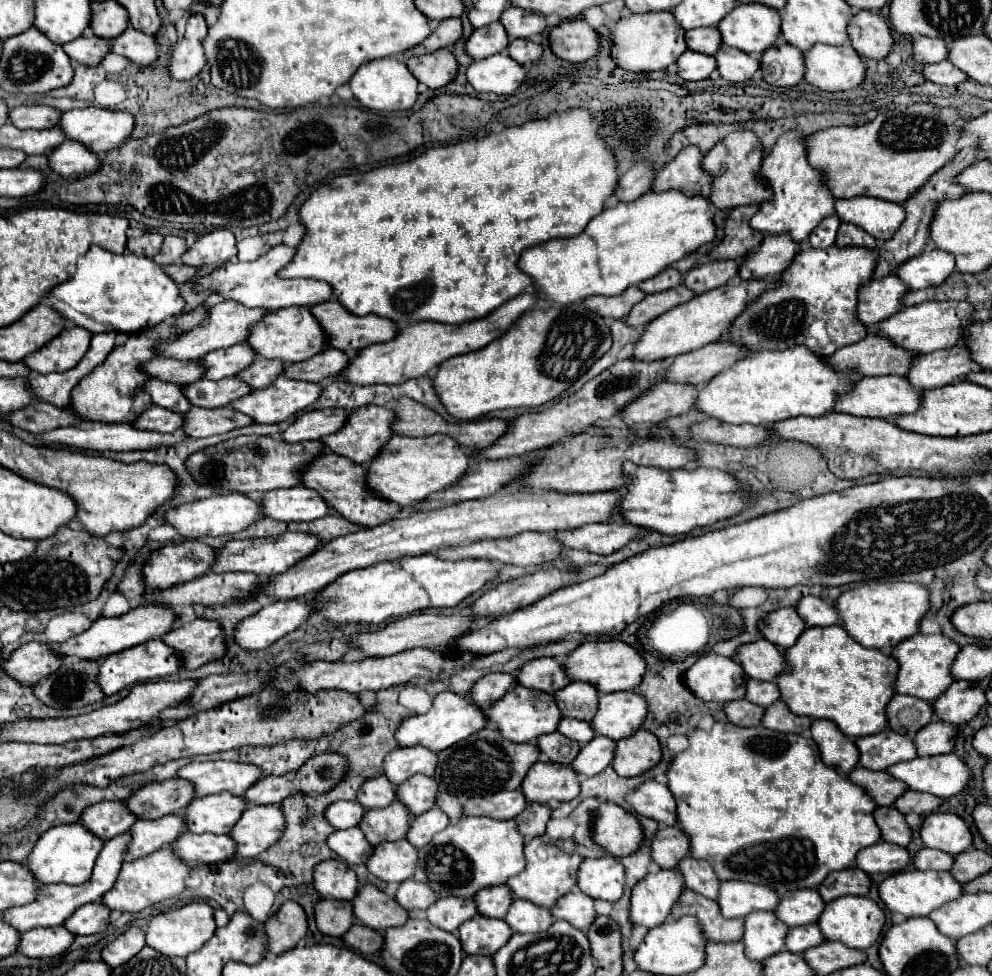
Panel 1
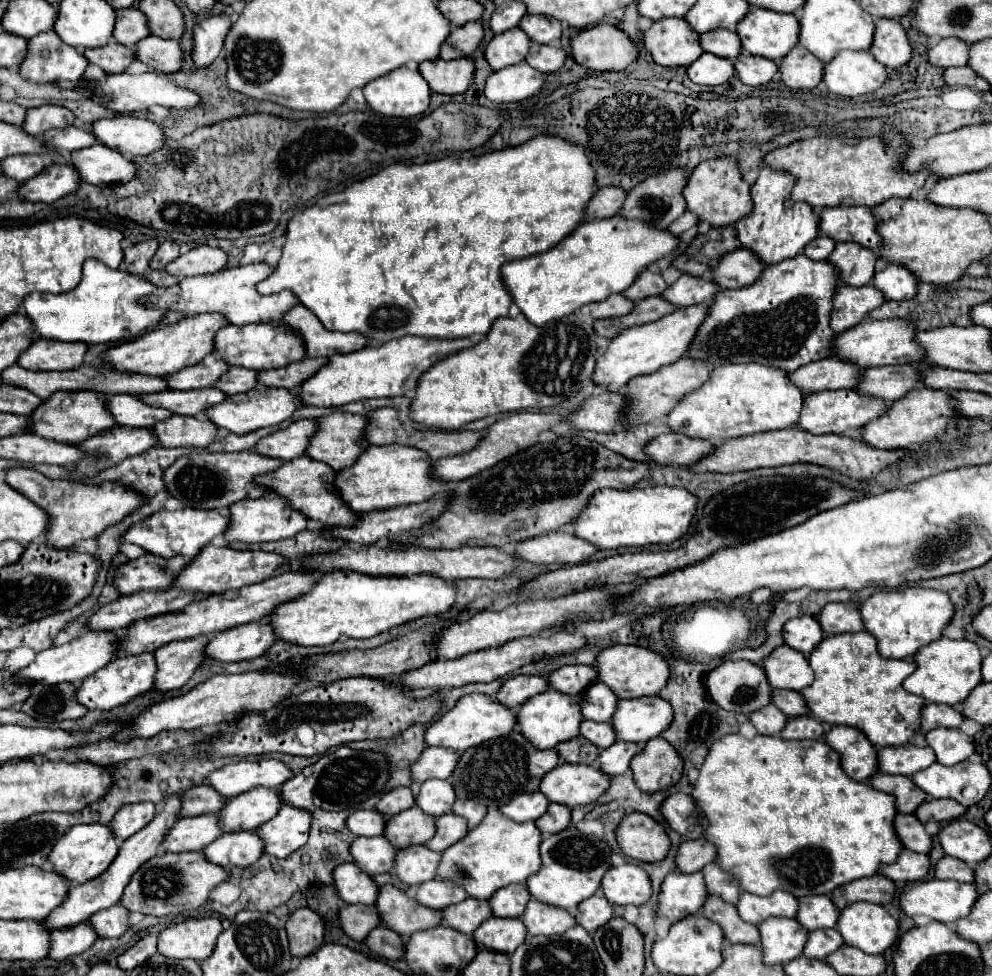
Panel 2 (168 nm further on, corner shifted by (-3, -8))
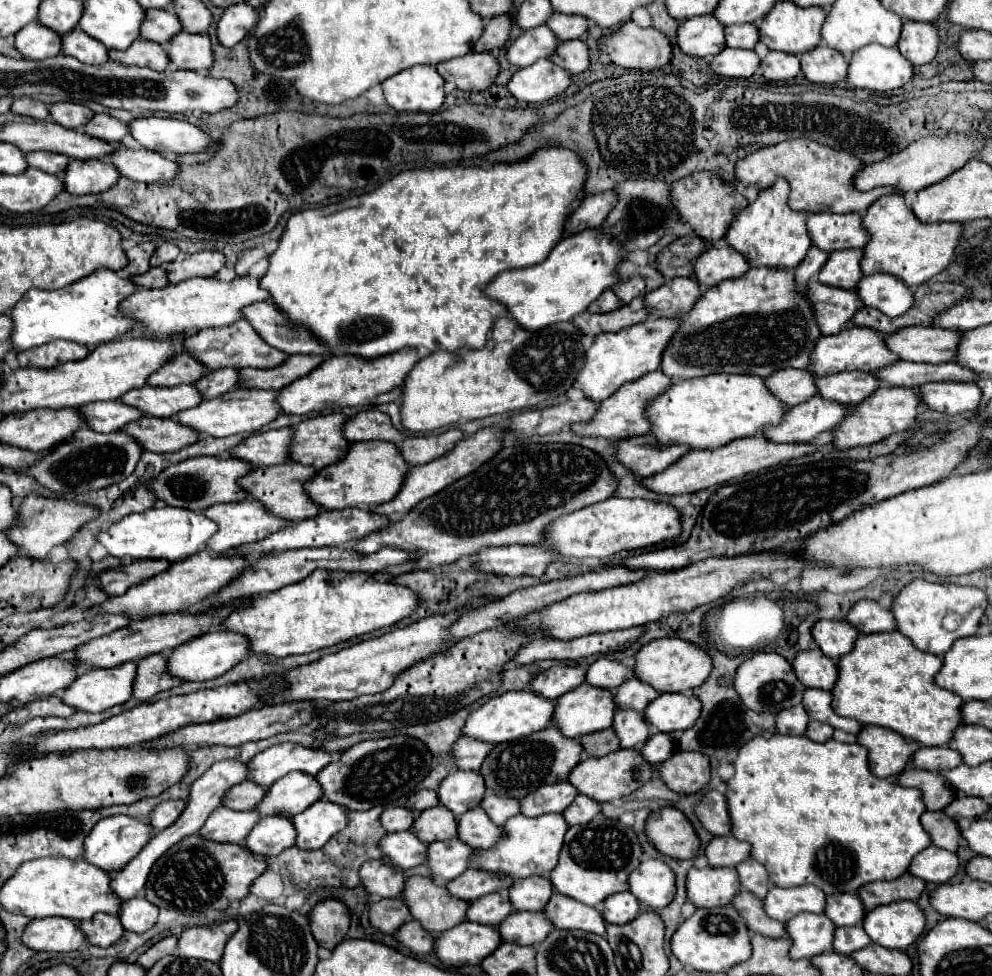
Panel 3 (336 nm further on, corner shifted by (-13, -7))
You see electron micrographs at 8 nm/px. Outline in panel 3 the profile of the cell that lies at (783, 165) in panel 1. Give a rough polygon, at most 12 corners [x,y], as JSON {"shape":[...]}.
{"shape":[[778,178],[734,216],[726,242],[750,266],[794,270],[806,212]]}

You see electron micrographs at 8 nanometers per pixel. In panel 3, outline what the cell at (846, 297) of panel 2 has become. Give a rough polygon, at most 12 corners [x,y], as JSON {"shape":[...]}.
{"shape":[[810,280],[802,294],[824,336],[862,308],[856,292]]}

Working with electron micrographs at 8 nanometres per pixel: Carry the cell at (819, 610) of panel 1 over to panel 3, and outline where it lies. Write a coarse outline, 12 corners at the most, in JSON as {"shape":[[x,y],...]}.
{"shape":[[860,600],[846,620],[864,634],[896,630],[894,614]]}

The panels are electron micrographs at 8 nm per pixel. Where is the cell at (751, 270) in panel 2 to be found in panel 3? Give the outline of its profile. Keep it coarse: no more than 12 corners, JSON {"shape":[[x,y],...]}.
{"shape":[[710,246],[694,262],[692,278],[710,288],[748,272],[736,250]]}

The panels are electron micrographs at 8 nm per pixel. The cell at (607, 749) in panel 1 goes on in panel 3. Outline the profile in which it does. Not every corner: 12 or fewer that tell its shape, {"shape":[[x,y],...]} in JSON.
{"shape":[[658,732],[640,752],[648,762],[666,762],[676,752],[672,734]]}

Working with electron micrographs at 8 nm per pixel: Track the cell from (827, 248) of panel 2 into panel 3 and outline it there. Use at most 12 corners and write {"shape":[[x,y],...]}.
{"shape":[[812,246],[794,272],[798,286],[820,272],[828,254]]}

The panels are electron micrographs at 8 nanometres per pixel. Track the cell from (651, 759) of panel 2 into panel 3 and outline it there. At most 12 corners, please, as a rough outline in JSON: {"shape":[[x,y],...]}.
{"shape":[[682,752],[660,766],[678,794],[696,794],[710,782],[710,760]]}

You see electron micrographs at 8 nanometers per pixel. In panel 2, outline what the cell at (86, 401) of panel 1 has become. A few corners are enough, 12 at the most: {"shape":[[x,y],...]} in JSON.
{"shape":[[56,391],[30,415],[30,433],[82,443],[116,427],[106,399]]}

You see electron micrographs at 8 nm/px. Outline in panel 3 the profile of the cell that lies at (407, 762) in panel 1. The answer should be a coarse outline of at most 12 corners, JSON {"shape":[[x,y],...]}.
{"shape":[[462,736],[454,744],[458,770],[478,770],[494,744]]}

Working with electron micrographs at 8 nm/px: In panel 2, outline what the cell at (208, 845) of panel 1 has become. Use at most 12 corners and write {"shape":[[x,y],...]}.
{"shape":[[254,831],[224,833],[202,849],[224,869],[250,867],[264,845]]}

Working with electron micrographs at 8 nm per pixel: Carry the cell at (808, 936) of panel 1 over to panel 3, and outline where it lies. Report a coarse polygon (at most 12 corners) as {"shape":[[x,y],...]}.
{"shape":[[862,926],[838,928],[834,950],[852,954],[870,944]]}

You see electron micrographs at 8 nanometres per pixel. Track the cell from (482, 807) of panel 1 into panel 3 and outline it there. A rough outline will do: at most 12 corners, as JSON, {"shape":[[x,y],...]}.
{"shape":[[546,784],[520,800],[524,816],[564,812],[580,792]]}

